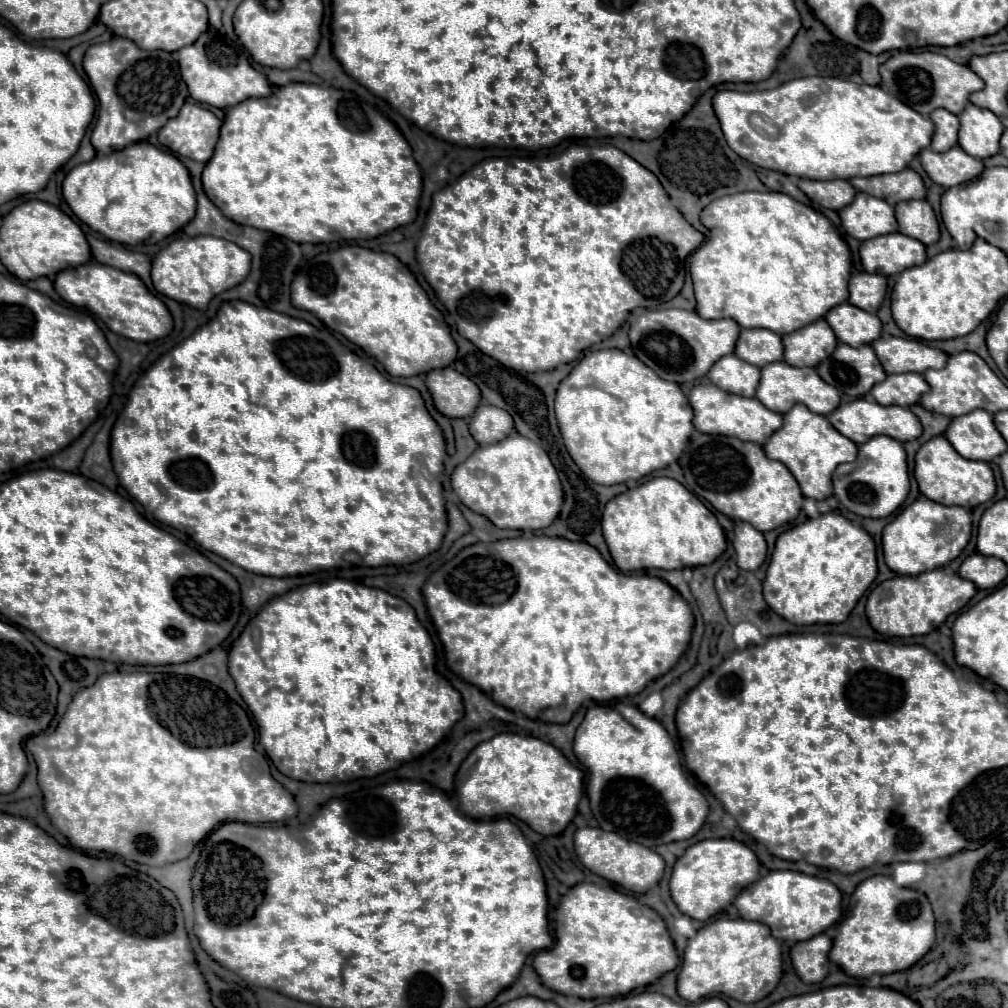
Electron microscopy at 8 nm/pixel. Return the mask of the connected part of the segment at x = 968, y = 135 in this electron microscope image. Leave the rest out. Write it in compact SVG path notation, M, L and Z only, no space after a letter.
M967 104L959 114L959 120L959 146L967 154L975 158L989 158L999 152L999 138L1005 128L991 110Z

